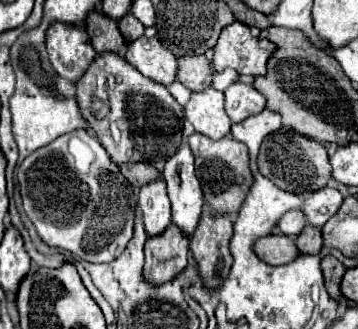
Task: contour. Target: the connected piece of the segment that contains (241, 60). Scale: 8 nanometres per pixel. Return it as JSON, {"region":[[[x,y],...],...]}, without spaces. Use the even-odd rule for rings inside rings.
{"region":[[[232,23],[222,29],[220,39],[214,47],[212,67],[224,71],[226,67],[236,69],[240,75],[264,75],[266,61],[272,55],[274,45],[252,35],[252,29],[244,23]]]}

